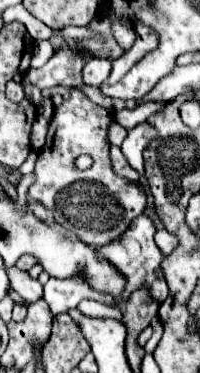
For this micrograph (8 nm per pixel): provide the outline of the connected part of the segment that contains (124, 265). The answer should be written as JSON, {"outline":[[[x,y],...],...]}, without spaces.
{"outline":[[[139,215],[131,225],[129,229],[123,233],[123,237],[119,241],[113,241],[109,245],[103,245],[99,249],[101,257],[105,257],[107,261],[111,261],[125,277],[127,277],[127,287],[125,287],[125,293],[123,293],[123,299],[129,297],[135,289],[139,287],[149,287],[151,289],[151,295],[157,299],[157,301],[165,301],[167,299],[167,293],[169,293],[169,287],[165,281],[157,279],[155,277],[155,269],[161,265],[163,261],[163,253],[161,249],[155,245],[153,241],[153,235],[155,235],[155,223],[149,215]]]}

